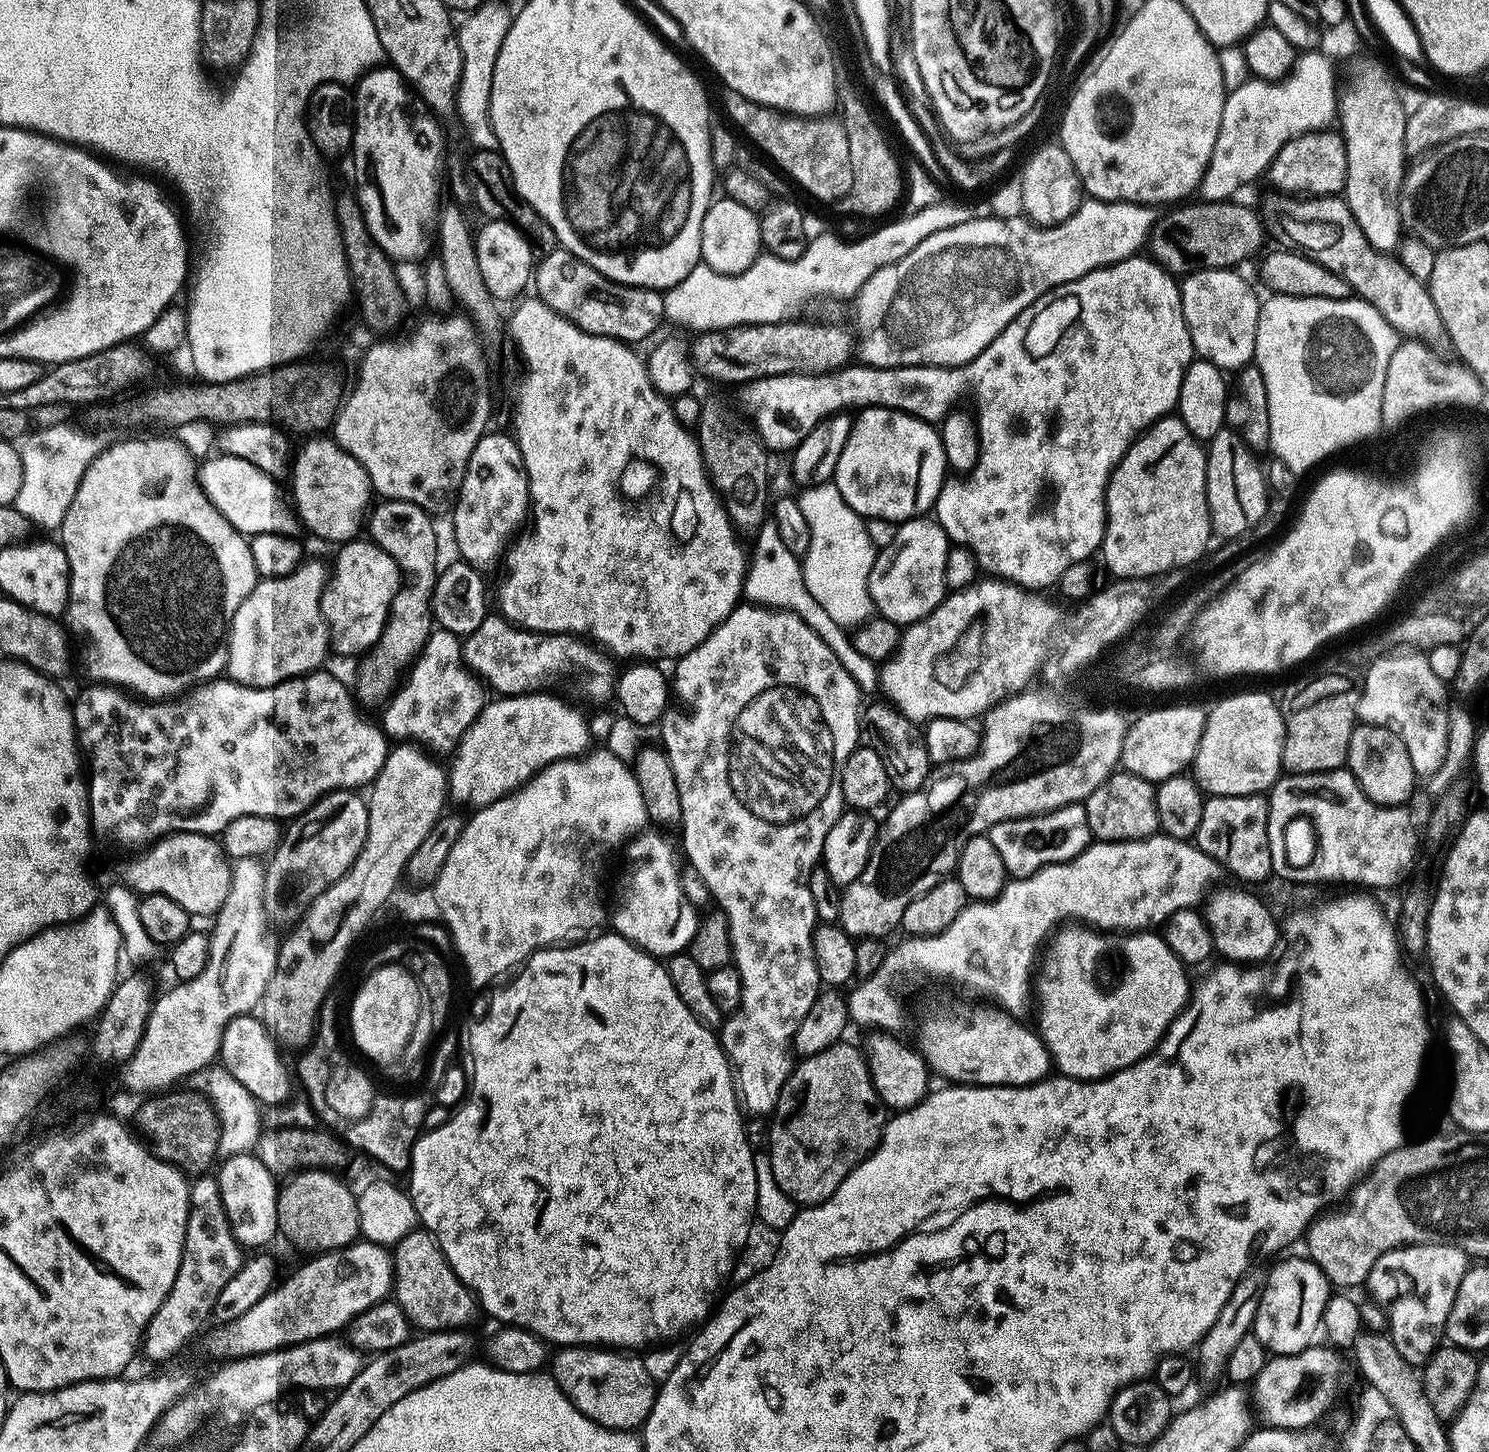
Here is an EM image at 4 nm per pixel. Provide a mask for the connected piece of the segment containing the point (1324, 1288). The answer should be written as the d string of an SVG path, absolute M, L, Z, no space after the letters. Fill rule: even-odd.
M1307 1255L1279 1260L1269 1270L1268 1277L1263 1277L1257 1316L1250 1332L1269 1353L1289 1356L1313 1347L1315 1340L1312 1339L1322 1328L1321 1320L1330 1297L1330 1285L1326 1274L1322 1274L1322 1270Z

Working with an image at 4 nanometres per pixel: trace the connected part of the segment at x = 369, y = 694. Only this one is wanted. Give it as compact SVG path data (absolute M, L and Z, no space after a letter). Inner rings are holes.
M381 499L379 503L371 509L370 515L367 517L366 532L372 543L377 544L382 550L386 550L386 554L390 554L390 558L394 558L394 562L400 570L401 583L391 602L387 621L378 642L359 661L361 664L356 676L356 688L354 684L354 696L357 703L364 708L385 705L399 687L403 674L423 651L429 634L434 630L432 596L436 578L440 572L440 565L438 566L436 562L436 528L432 525L431 518L428 517L431 515L414 502Z

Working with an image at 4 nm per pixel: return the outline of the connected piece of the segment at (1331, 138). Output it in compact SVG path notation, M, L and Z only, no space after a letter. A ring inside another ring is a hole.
M1319 130L1303 132L1293 140L1288 140L1282 150L1272 159L1272 167L1266 173L1267 179L1272 179L1272 184L1284 194L1304 194L1300 192L1313 192L1313 197L1322 196L1335 197L1343 193L1344 183L1346 182L1346 146L1344 137L1336 130Z

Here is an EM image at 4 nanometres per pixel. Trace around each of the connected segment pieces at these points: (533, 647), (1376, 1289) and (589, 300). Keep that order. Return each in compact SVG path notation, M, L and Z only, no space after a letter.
M489 614L468 636L463 637L462 647L464 660L469 668L484 681L493 693L500 696L526 696L530 692L552 690L555 684L564 684L567 680L577 680L580 688L592 700L604 700L613 695L614 681L617 679L617 669L612 669L613 657L607 651L601 650L595 643L575 634L537 634L526 628L518 628L505 620L503 615Z
M1408 1244L1404 1248L1395 1248L1382 1254L1382 1258L1374 1262L1366 1284L1367 1287L1372 1287L1375 1303L1382 1306L1382 1298L1378 1298L1380 1296L1404 1296L1404 1300L1392 1300L1387 1305L1389 1310L1386 1332L1406 1362L1423 1366L1436 1349L1441 1347L1446 1318L1450 1318L1450 1306L1454 1306L1454 1294L1458 1294L1458 1286L1462 1286L1462 1278L1468 1273L1469 1267L1469 1257L1449 1244Z
M557 246L554 251L539 257L534 268L535 295L550 310L565 316L571 324L583 332L605 336L611 340L623 340L632 346L635 340L644 340L659 330L664 319L664 297L654 288L632 288L629 284L615 284L606 279L594 266L582 262L565 248Z

